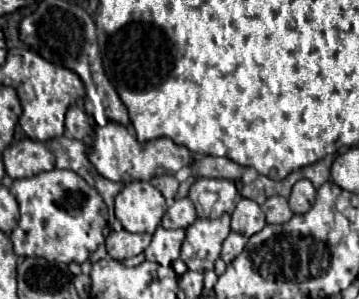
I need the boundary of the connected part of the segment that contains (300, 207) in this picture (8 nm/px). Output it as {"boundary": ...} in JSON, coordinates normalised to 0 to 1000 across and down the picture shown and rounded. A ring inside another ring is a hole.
{"boundary":[[[838,599],[816,619],[816,645],[805,659],[805,686],[816,712],[855,712],[877,672],[883,632],[866,619],[861,599]]]}

